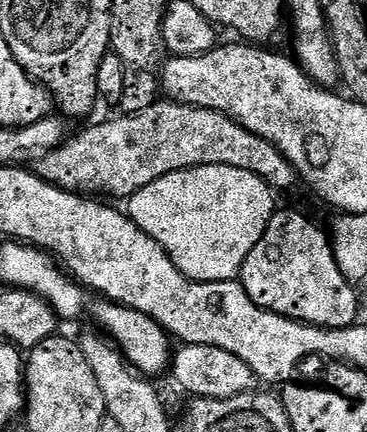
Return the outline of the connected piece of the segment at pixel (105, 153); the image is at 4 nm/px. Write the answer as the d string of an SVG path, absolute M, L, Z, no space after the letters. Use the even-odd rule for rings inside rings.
M170 101L164 103L164 105L155 103L139 113L118 115L118 118L115 116L113 119L96 123L100 125L84 130L79 137L74 137L71 141L69 138L61 148L54 149L39 161L33 162L33 172L37 174L39 180L58 190L77 195L97 195L102 199L110 199L106 197L129 199L132 195L136 195L136 191L148 187L148 183L156 183L156 179L164 179L164 175L205 165L227 165L236 167L240 171L248 171L275 191L292 188L294 181L296 185L294 169L274 145L252 135L241 125L223 117L221 113L212 112L210 109L193 109L188 105Z

